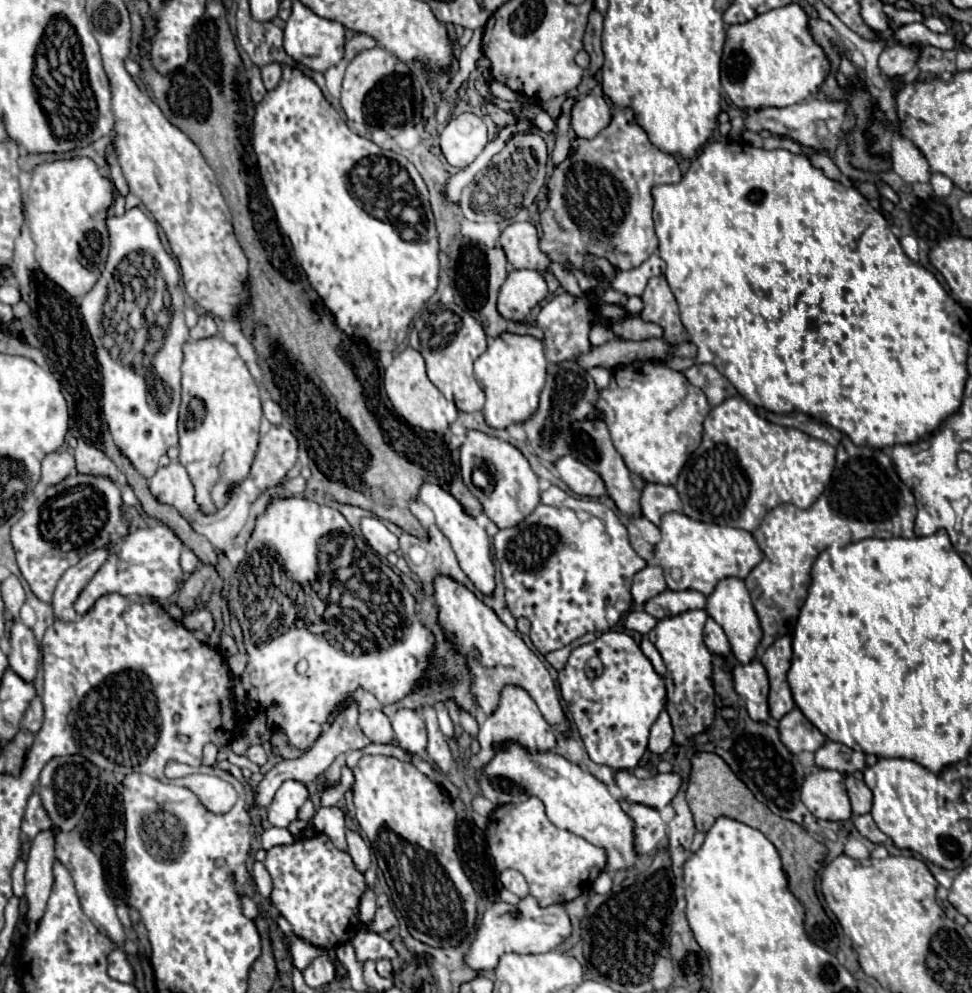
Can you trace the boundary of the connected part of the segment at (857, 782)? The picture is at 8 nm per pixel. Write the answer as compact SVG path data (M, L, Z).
M849 775L845 779L845 785L847 785L847 793L849 793L849 799L851 799L851 809L853 809L853 817L859 817L859 815L865 815L871 811L871 791L869 787L861 781L861 779L855 779L853 775Z

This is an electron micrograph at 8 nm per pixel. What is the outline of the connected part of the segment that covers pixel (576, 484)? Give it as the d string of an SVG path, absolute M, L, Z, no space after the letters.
M561 457L555 461L555 469L561 477L561 481L577 495L585 497L601 497L605 493L603 479L591 471L587 465L573 457Z

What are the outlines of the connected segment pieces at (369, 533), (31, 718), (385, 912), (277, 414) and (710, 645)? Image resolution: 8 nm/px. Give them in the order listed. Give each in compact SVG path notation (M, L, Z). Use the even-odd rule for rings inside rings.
M363 517L361 531L363 531L363 537L367 539L367 543L371 545L371 549L375 553L379 553L381 557L399 549L397 537L383 525L383 521L379 517Z
M35 697L23 715L23 727L27 727L31 733L37 733L41 729L41 723L43 723L43 703L41 697Z
M377 895L377 915L375 915L371 931L383 933L383 931L387 931L387 929L391 929L395 925L397 925L397 917L395 917L391 905L389 905L387 895Z
M271 399L263 403L263 413L269 419L269 423L283 423L283 409L277 403L273 403Z
M707 617L707 623L705 623L705 643L707 643L707 649L711 653L715 653L715 655L729 655L731 653L731 647L729 647L725 631L711 617Z

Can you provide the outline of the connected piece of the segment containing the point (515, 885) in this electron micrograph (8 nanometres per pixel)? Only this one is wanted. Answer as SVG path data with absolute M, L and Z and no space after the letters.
M505 869L505 871L501 873L499 879L501 879L503 887L509 889L511 893L515 893L519 899L527 897L527 893L529 893L529 885L527 885L527 881L523 879L523 875L521 875L519 871L515 871L515 869Z

